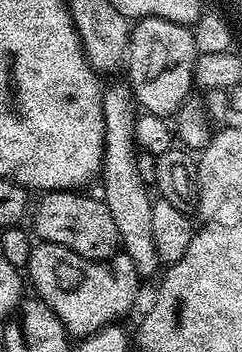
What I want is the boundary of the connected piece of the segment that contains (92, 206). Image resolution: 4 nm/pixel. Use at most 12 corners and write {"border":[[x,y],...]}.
{"border":[[78,190],[41,193],[33,235],[80,258],[120,248],[105,200]]}

